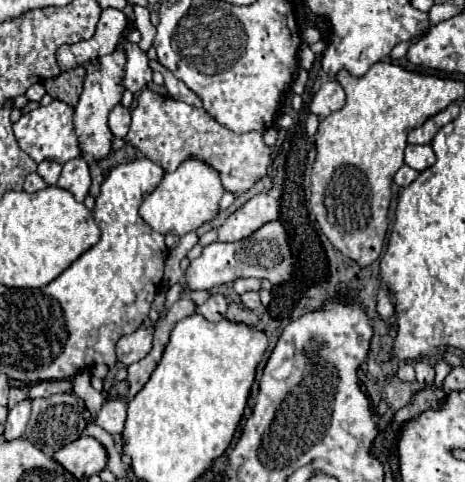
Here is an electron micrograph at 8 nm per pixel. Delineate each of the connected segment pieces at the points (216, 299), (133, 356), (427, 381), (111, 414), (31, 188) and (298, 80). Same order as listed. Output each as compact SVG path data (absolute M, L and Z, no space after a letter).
M212 293L208 297L208 301L202 307L198 307L198 313L204 315L208 321L220 321L220 319L224 319L226 309L228 309L228 301L224 299L224 295Z
M144 321L132 335L120 337L120 341L116 343L118 361L122 365L132 365L144 359L152 349L152 331L154 327L150 325L150 321Z
M426 359L424 361L414 361L414 369L416 369L418 383L422 383L422 385L432 385L434 383L434 369Z
M110 399L102 405L100 413L96 415L96 425L108 431L110 435L120 435L126 421L126 405L120 399Z
M30 173L26 177L26 183L24 183L24 191L28 193L34 193L34 191L40 191L40 189L46 189L48 185L44 183L44 179L38 175L38 173Z
M300 69L294 76L294 83L292 83L292 91L295 94L302 95L305 91L305 87L308 81L308 71Z

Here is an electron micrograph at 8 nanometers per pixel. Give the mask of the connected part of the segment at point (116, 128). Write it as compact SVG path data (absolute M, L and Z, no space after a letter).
M114 108L110 112L108 125L114 137L124 138L129 131L130 123L130 111L117 111L117 108Z

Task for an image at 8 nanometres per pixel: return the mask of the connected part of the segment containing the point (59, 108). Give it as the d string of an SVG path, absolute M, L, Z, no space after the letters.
M52 101L46 107L38 107L26 115L22 115L12 127L14 127L14 135L16 135L20 149L26 151L36 163L44 161L44 159L66 163L70 159L76 159L82 155L78 135L74 131L74 111L62 101Z

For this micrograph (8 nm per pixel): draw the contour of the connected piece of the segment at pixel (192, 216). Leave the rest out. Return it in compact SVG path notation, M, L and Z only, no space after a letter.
M188 159L176 171L166 173L162 183L144 199L140 205L140 217L158 233L176 233L186 235L196 231L200 225L210 223L218 215L218 201L224 195L224 187L218 179L218 173L212 171L206 163Z

